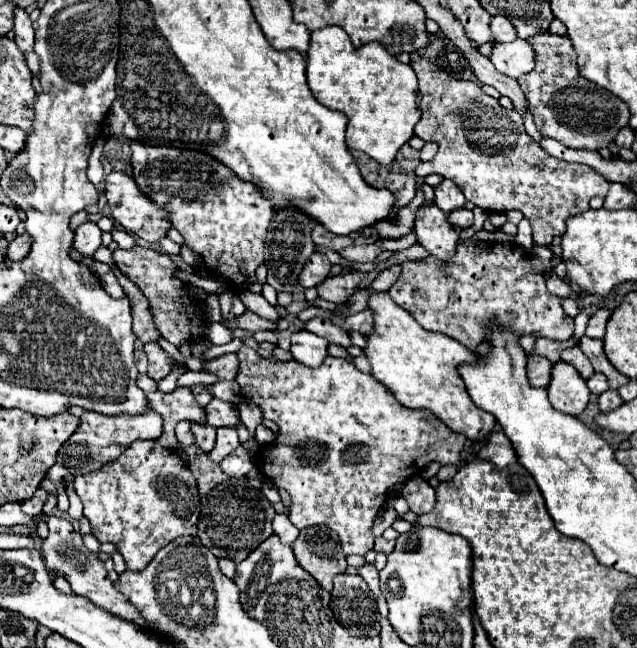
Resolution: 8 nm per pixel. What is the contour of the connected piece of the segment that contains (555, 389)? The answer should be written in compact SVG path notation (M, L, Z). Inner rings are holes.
M557 362L553 370L553 380L547 390L553 408L569 416L579 416L587 408L591 394L579 372L565 362Z

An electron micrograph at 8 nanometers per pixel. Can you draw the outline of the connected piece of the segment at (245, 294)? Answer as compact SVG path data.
M243 290L243 292L239 294L239 298L241 298L241 302L245 304L245 308L247 308L249 312L255 312L257 316L267 318L267 320L277 320L277 318L279 318L279 316L277 316L277 310L275 310L261 294L253 294L253 292L249 292L249 290Z

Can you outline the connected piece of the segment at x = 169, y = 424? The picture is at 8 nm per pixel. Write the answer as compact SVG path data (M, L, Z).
M177 388L171 394L151 392L145 398L149 402L149 408L159 412L165 420L163 436L157 440L161 446L169 446L169 448L177 446L177 438L173 432L177 422L189 420L189 422L205 424L205 408L199 408L199 404L189 388Z

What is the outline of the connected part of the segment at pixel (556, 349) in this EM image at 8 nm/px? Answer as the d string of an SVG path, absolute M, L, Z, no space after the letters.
M539 338L537 340L537 348L535 348L535 354L541 354L541 356L547 356L551 362L557 362L561 352L569 346L577 346L579 340L575 338L569 338L567 342L553 342L553 340L545 340L545 338Z

